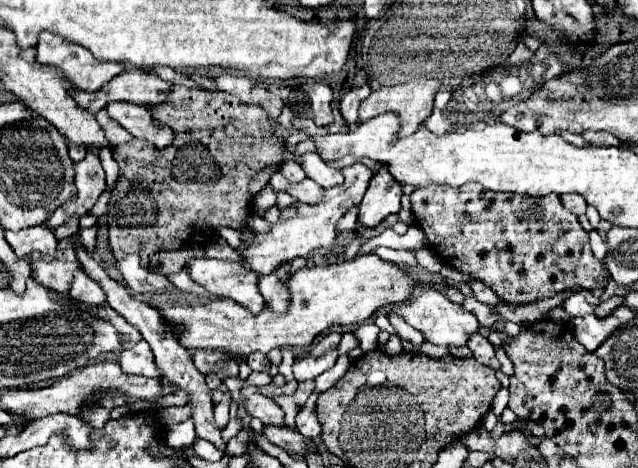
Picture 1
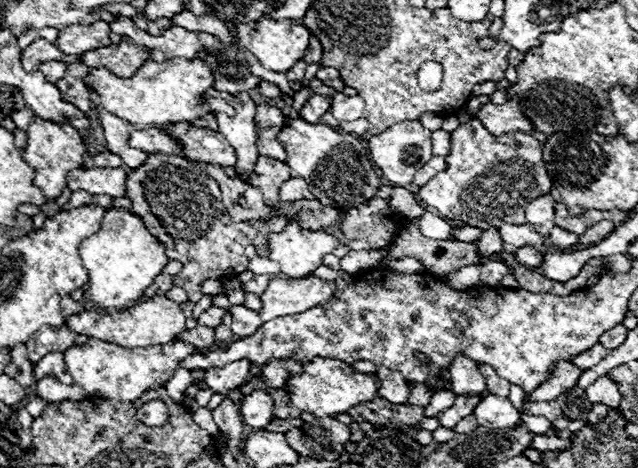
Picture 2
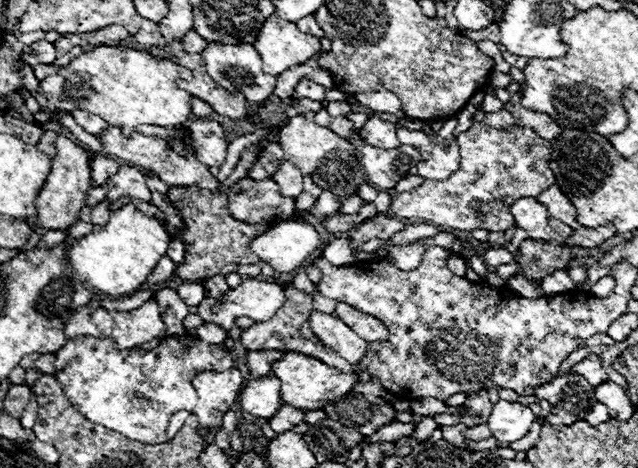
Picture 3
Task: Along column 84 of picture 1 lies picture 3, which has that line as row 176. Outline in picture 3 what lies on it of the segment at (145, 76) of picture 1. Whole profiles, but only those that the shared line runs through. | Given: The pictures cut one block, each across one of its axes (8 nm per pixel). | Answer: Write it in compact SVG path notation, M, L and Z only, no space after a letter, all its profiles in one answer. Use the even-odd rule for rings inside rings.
M96 156L92 162L90 162L90 170L92 170L92 180L98 184L98 186L104 186L106 180L116 174L120 168L120 164L112 158L106 158L106 156Z

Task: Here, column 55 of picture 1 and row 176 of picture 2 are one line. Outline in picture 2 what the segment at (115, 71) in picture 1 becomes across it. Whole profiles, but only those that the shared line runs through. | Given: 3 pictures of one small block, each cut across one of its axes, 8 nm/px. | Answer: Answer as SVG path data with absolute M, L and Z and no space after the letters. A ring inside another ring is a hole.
M32 116L30 128L26 130L26 146L24 146L24 160L28 166L36 170L34 174L34 186L42 190L42 194L50 200L62 194L66 188L66 176L70 170L80 168L82 160L86 156L86 146L80 138L80 134L74 130L74 126L66 120L62 124L54 124L52 120L44 120L40 116Z

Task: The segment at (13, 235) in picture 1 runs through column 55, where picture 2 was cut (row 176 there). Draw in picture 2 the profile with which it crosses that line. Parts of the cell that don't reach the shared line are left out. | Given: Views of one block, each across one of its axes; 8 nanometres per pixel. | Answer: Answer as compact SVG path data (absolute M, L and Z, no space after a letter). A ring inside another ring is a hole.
M210 88L204 97L224 99L236 110L234 116L216 114L216 120L218 120L218 132L236 150L236 158L238 158L238 162L234 166L236 178L248 184L248 180L254 174L256 160L258 160L258 152L256 152L256 124L254 124L256 104L252 102L252 98L246 92L230 96L226 92L219 92L214 88Z

